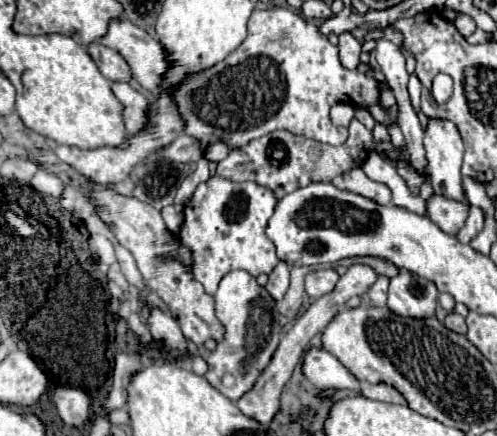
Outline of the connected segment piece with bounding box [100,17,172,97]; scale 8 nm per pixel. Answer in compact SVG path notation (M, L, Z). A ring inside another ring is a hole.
M120 17L120 19L116 19L116 21L110 23L108 33L100 39L100 43L106 45L106 47L110 47L110 49L114 49L114 51L118 51L118 53L126 59L126 63L128 63L130 69L132 69L134 79L136 79L144 89L148 89L148 91L150 91L152 95L156 95L156 97L164 91L164 89L162 89L164 73L168 73L168 69L172 67L172 61L168 59L168 51L164 49L164 45L160 45L160 39L150 37L144 29L132 25L128 19Z

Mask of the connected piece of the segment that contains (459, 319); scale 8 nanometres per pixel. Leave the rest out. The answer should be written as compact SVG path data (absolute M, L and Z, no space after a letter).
M454 311L446 315L446 319L444 319L444 325L446 325L448 329L456 331L456 333L466 333L466 319L464 319L462 315L454 313Z

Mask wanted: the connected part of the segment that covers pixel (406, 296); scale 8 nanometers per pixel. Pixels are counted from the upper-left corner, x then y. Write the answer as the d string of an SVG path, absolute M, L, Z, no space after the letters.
M400 271L390 279L388 309L402 315L424 319L432 317L438 303L438 289L432 281L408 271Z

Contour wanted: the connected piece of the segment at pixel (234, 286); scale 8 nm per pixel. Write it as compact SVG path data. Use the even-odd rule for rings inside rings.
M230 271L222 281L214 295L216 299L216 317L224 325L226 333L222 341L216 345L216 349L206 359L208 371L206 379L212 387L216 387L222 395L226 395L230 401L238 401L260 377L260 373L266 369L268 361L272 359L278 343L282 325L278 321L278 311L274 299L266 293L266 289L256 285L256 279L246 271ZM224 373L234 375L236 383L232 387L222 385Z

